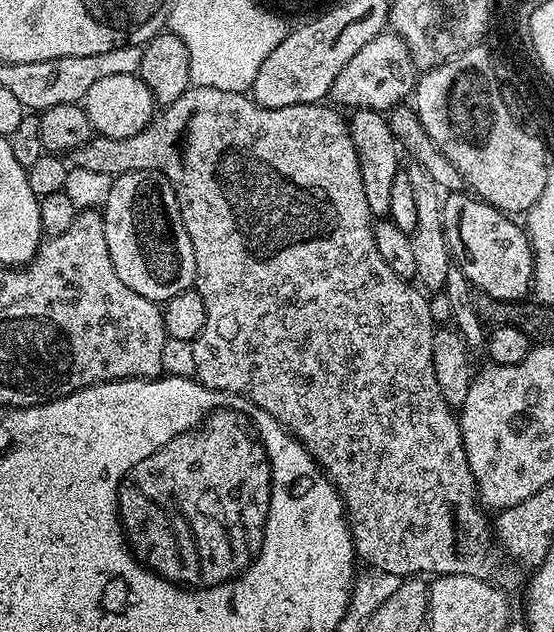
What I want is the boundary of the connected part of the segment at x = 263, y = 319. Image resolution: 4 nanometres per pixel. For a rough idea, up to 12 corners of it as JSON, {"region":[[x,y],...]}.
{"region":[[191,85],[68,158],[172,184],[194,378],[355,555],[521,591],[347,119]]}

